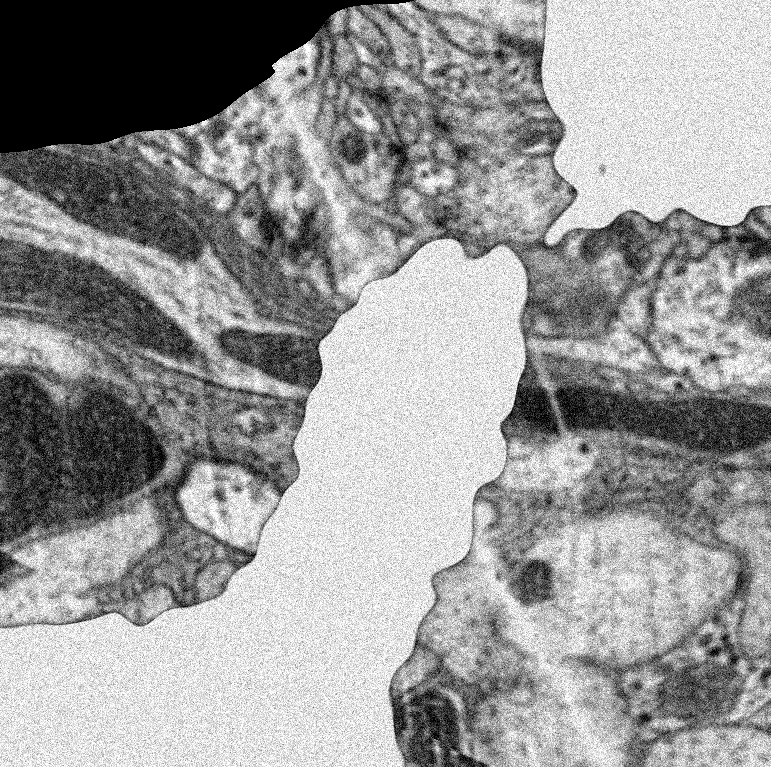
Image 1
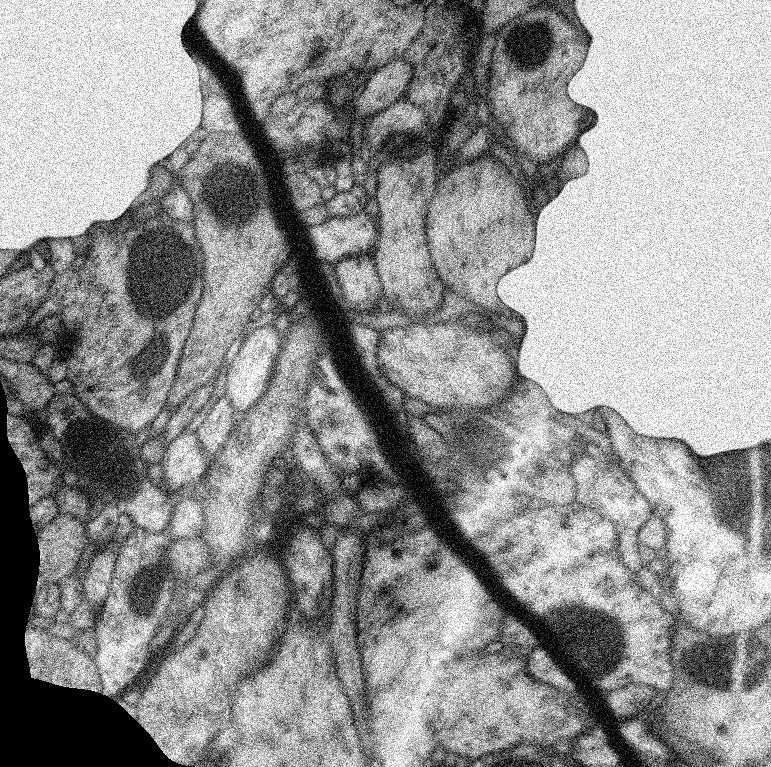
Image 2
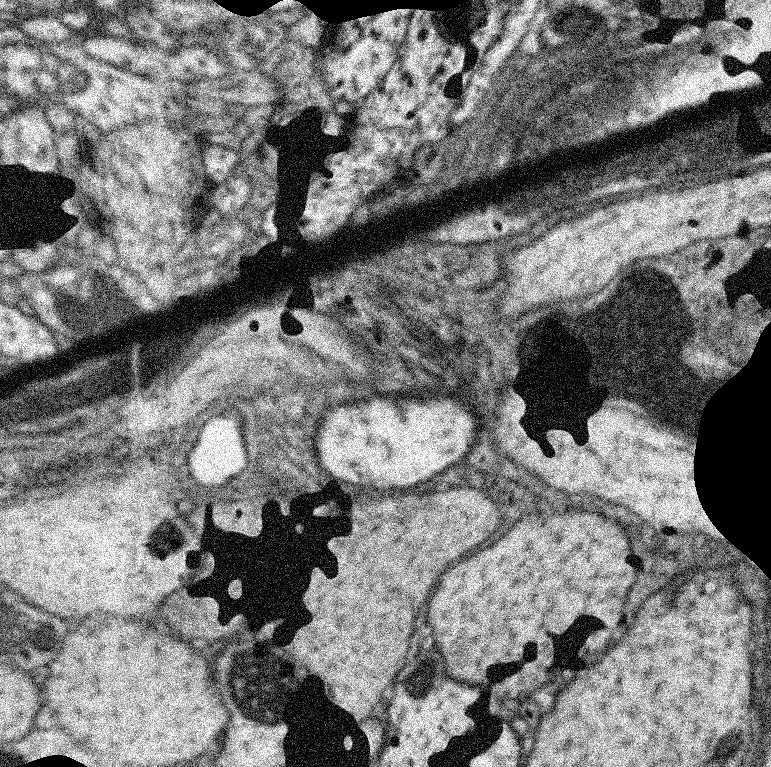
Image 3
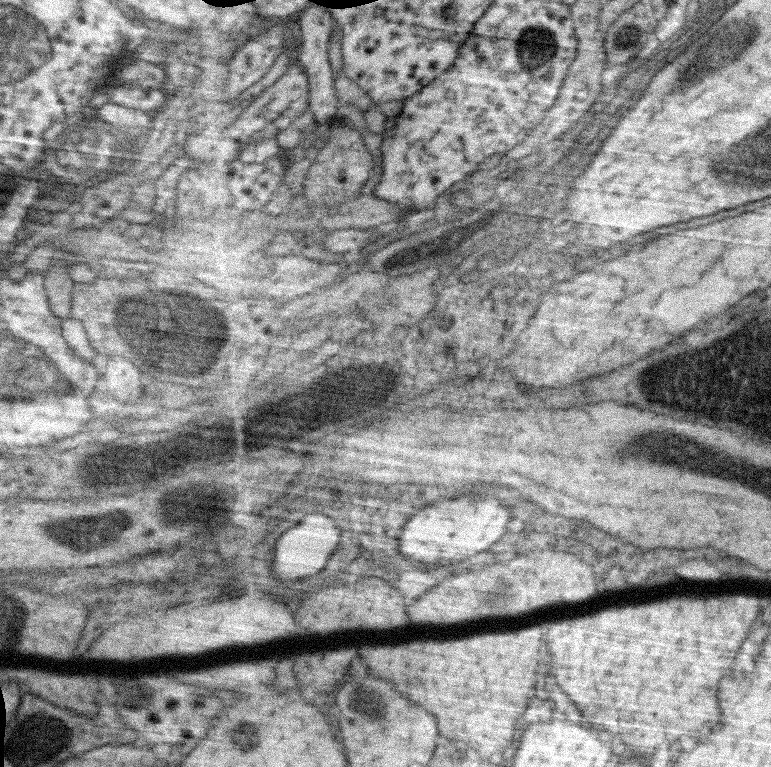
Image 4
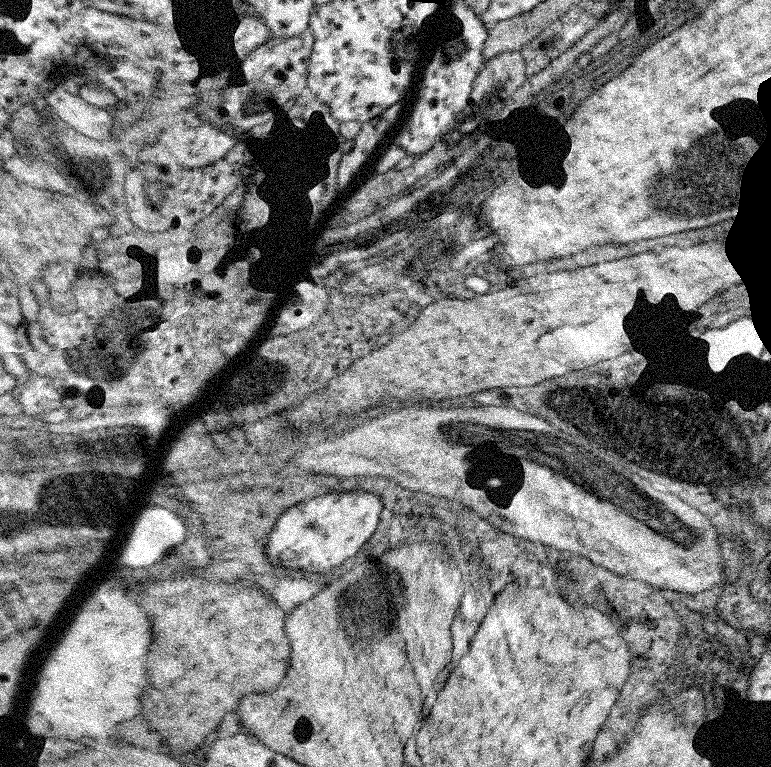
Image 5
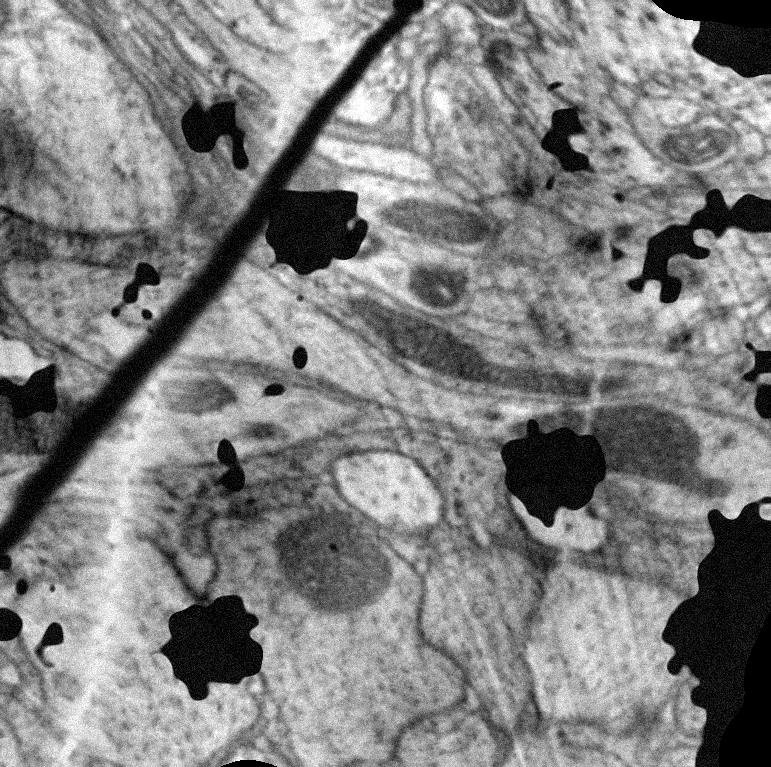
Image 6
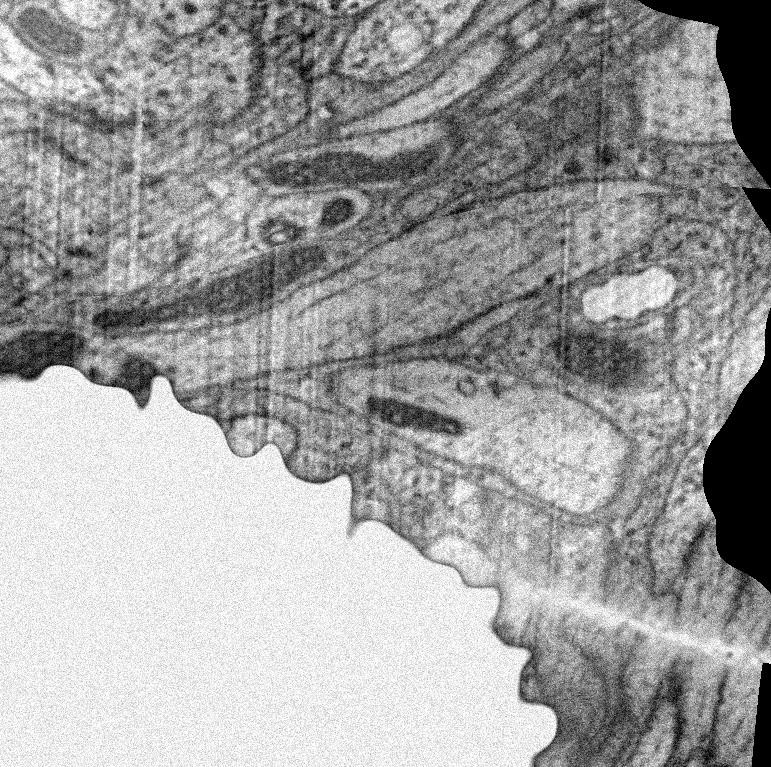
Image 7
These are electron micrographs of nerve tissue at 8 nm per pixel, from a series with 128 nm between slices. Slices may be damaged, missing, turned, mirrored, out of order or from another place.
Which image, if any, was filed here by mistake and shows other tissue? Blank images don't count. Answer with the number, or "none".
2

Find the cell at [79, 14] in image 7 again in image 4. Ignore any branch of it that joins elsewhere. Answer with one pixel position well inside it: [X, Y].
[134, 123]

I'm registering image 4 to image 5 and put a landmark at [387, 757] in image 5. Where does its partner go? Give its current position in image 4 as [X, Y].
[513, 691]

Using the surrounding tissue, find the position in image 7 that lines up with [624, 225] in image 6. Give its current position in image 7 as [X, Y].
[122, 152]

